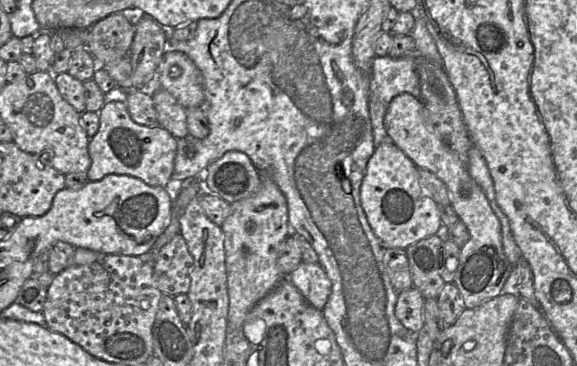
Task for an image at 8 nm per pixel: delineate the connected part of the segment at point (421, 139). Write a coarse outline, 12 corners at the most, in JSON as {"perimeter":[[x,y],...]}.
{"perimeter":[[393,97],[388,138],[434,173],[469,231],[454,277],[466,308],[502,294],[500,221],[419,98]]}

